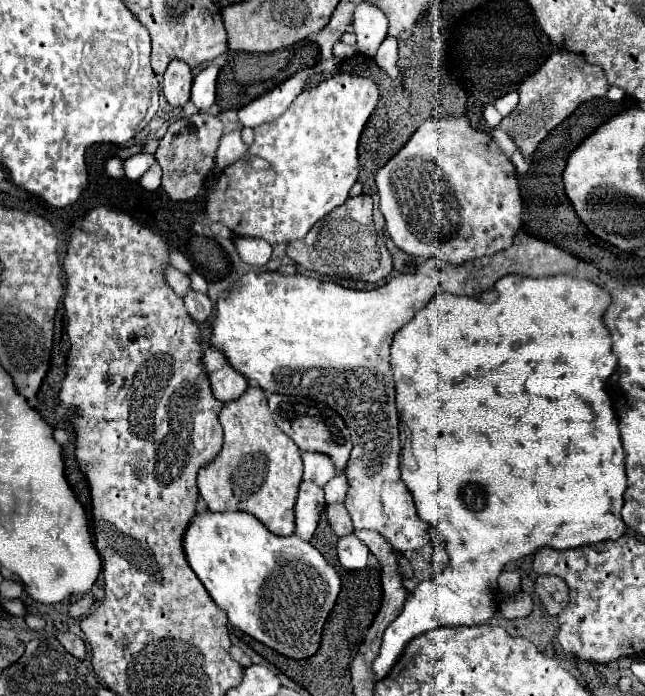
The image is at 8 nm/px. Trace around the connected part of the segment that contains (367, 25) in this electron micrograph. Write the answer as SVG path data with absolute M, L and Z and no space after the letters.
M362 1L354 9L354 33L358 37L358 49L372 57L378 49L378 45L384 41L388 29L388 19L382 9L376 5Z

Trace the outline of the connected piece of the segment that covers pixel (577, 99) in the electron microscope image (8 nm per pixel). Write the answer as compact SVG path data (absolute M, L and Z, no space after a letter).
M556 51L548 57L548 61L530 75L518 89L520 101L518 107L502 119L498 129L506 131L516 147L520 149L522 157L528 157L534 153L538 143L556 127L560 125L568 115L574 113L578 105L584 101L590 101L594 97L604 97L608 93L608 81L598 65L588 65L582 55L576 53L564 53Z

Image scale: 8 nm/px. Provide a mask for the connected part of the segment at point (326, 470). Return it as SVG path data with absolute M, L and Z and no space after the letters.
M302 453L304 463L304 481L312 481L318 487L324 487L332 477L336 477L336 465L332 465L330 457L324 457L324 453Z

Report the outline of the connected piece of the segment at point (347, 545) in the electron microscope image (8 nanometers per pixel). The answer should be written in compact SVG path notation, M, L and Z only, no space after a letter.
M344 535L338 539L338 545L336 545L336 551L338 551L338 561L344 569L350 569L350 571L356 571L356 569L364 569L366 567L366 559L368 559L368 547L354 535Z

